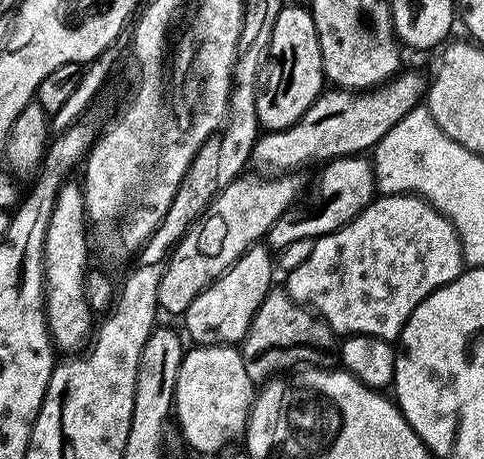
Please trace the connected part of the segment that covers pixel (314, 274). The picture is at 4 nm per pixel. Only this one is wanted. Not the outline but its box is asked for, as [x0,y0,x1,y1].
[287,193,466,344]

